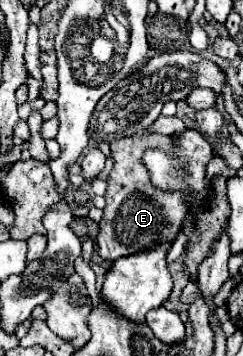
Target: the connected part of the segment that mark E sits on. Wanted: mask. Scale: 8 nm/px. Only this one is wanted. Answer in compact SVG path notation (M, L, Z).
M148 133L148 135L132 135L120 137L110 143L114 155L114 169L108 177L108 191L106 191L106 207L104 217L100 219L100 233L96 237L98 255L102 259L116 261L120 257L128 257L150 247L168 243L174 245L178 233L186 217L190 215L190 191L164 191L152 185L150 173L142 163L142 155L146 149L158 149L166 155L176 151L172 135Z

